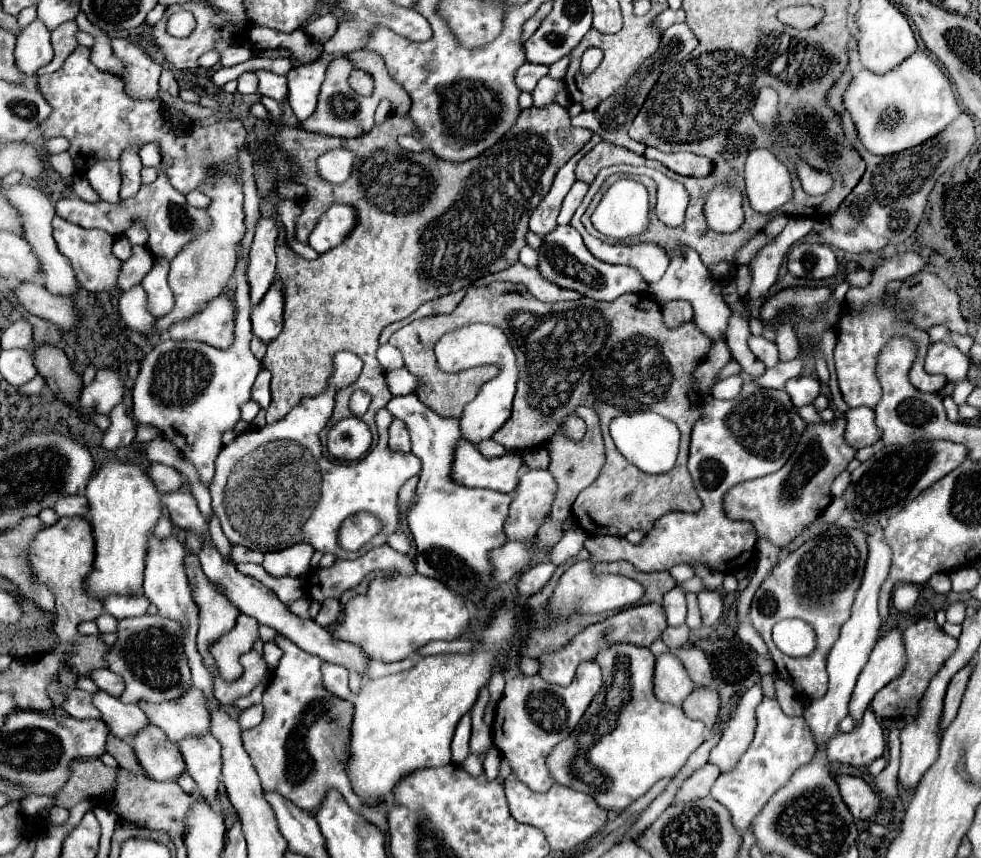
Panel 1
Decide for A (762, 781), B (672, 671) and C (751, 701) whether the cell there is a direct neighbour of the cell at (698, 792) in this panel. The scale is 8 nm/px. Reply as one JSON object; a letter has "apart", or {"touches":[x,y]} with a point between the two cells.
{"A":{"touches":[713,784]},"B":"apart","C":{"touches":[715,765]}}

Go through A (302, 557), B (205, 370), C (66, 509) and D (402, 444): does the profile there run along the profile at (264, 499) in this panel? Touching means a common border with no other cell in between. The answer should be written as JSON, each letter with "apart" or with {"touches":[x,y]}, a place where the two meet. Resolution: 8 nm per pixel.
{"A":{"touches":[291,546]},"B":{"touches":[215,465]},"C":"apart","D":{"touches":[388,439]}}

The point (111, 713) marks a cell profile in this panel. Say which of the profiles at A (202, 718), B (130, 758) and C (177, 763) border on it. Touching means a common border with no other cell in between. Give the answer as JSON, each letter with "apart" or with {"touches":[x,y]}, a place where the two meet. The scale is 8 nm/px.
{"A":{"touches":[144,713]},"B":{"touches":[118,737]},"C":{"touches":[138,732]}}

